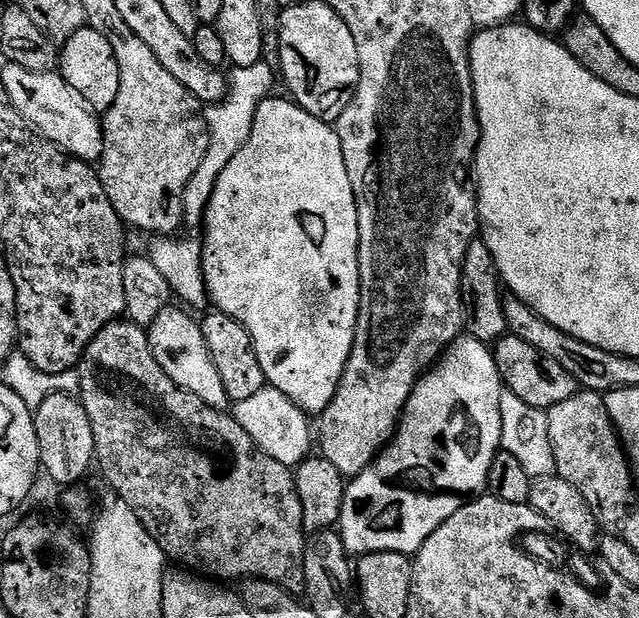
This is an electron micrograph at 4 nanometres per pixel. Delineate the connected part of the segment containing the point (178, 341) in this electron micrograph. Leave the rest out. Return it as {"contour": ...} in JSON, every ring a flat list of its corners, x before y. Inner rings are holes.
{"contour":[[180,307,164,309,162,315,158,315,158,319,154,319,154,323,147,326,146,332,150,347,154,351,154,359,158,359,158,367,162,367,162,371,166,371,166,375,170,375,170,379,174,379,174,383,178,387,190,391,190,395,198,395,198,399,202,399,202,403,206,403,206,407,223,410,229,408,230,402,226,395,226,387,222,387,218,367,214,367,214,363,210,359,206,339,202,339,202,327,199,320,191,312,185,311]]}

